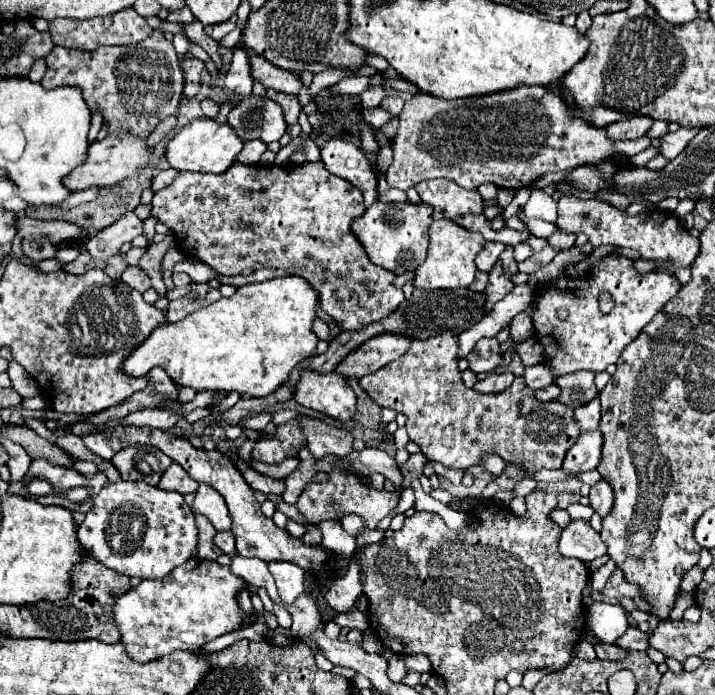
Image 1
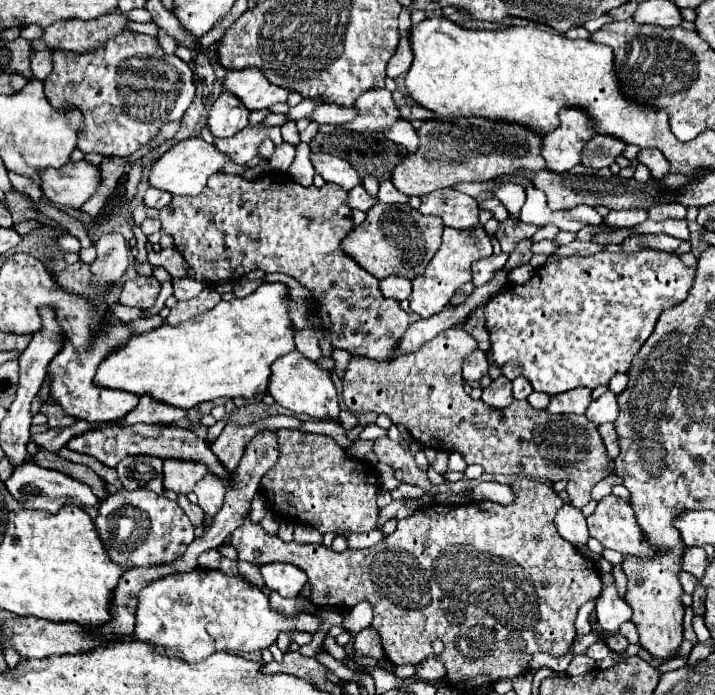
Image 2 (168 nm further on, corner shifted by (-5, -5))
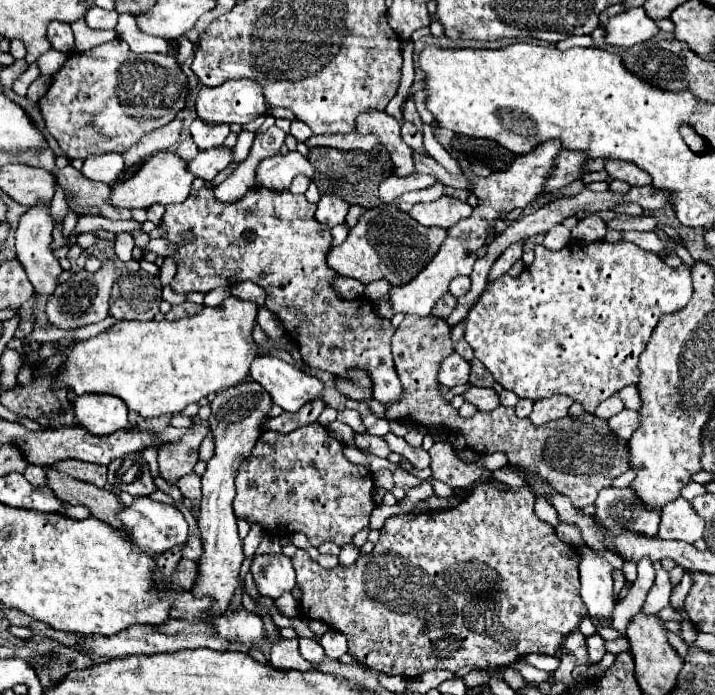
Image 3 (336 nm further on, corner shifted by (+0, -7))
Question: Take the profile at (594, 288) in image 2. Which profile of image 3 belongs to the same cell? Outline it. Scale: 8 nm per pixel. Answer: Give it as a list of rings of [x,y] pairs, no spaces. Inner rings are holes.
[[[570,241],[566,247],[562,247],[560,251],[550,251],[544,245],[536,245],[536,257],[534,263],[530,267],[526,267],[516,279],[512,279],[510,275],[502,275],[498,281],[490,281],[486,285],[486,291],[482,293],[480,301],[472,307],[472,311],[466,317],[466,329],[464,329],[464,339],[470,343],[470,347],[474,349],[474,357],[482,361],[482,365],[492,373],[494,381],[500,383],[504,389],[516,393],[518,397],[528,397],[528,399],[542,399],[542,397],[552,397],[552,395],[568,395],[570,399],[574,399],[576,403],[580,403],[584,407],[584,413],[594,413],[596,407],[608,399],[610,395],[614,395],[616,391],[620,391],[626,385],[638,385],[640,381],[640,369],[638,369],[638,357],[640,353],[646,349],[648,339],[654,331],[654,327],[658,325],[662,315],[668,313],[676,313],[678,309],[682,309],[692,297],[692,279],[690,279],[690,269],[686,265],[680,265],[676,269],[668,267],[660,255],[642,251],[638,245],[630,243],[630,241],[594,241],[594,243],[578,243],[578,241]]]

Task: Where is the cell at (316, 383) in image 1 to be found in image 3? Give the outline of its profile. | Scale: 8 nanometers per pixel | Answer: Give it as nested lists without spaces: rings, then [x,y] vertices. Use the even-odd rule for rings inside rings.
[[[276,357],[254,359],[254,365],[250,365],[250,377],[272,395],[276,405],[290,413],[298,411],[308,401],[320,399],[324,389],[316,377],[310,377]]]

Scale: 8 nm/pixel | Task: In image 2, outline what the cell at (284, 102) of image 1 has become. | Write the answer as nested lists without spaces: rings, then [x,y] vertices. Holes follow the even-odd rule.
[[[287,121],[285,125],[281,125],[281,133],[283,133],[283,141],[297,145],[299,143],[299,131],[295,127],[295,121]]]

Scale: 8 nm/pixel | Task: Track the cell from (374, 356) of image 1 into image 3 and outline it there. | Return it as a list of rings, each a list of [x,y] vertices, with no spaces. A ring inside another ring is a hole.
[[[518,241],[518,243],[514,243],[514,245],[510,245],[510,247],[496,259],[496,263],[494,263],[488,279],[492,281],[492,279],[498,279],[500,275],[508,273],[508,269],[522,257],[522,249],[524,249],[524,241]]]

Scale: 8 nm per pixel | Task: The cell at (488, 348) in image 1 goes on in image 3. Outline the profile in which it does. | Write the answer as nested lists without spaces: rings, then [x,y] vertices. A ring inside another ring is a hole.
[[[452,353],[440,365],[438,383],[446,385],[446,387],[464,385],[464,383],[468,383],[468,375],[470,375],[470,363],[466,363],[458,353]]]

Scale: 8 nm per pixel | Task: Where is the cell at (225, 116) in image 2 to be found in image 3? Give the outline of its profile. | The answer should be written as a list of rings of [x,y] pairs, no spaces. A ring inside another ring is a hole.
[[[198,119],[190,125],[190,135],[198,145],[198,149],[220,147],[228,137],[228,133],[230,133],[228,125],[202,125],[202,121]]]

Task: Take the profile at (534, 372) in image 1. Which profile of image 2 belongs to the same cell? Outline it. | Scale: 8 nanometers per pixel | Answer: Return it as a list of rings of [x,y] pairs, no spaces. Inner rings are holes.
[[[523,375],[513,381],[513,397],[515,399],[527,399],[531,393],[533,393],[533,387],[531,387],[531,383],[527,383],[527,379],[523,379]]]

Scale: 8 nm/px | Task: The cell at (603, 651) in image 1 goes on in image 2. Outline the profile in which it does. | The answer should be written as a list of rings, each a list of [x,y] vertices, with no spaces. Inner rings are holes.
[[[597,641],[597,643],[593,643],[593,645],[587,649],[587,655],[589,655],[591,659],[595,659],[595,661],[601,661],[601,659],[605,659],[605,657],[611,655],[611,649],[609,649],[603,641]]]

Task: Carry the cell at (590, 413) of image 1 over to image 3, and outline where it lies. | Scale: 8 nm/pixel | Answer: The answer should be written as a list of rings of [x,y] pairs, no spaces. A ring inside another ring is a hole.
[[[614,393],[612,397],[608,397],[606,401],[602,401],[602,403],[598,405],[598,409],[596,409],[596,413],[594,413],[594,415],[602,417],[602,419],[610,419],[612,415],[620,413],[622,409],[624,409],[624,401],[620,399],[620,395],[618,395],[618,393]]]

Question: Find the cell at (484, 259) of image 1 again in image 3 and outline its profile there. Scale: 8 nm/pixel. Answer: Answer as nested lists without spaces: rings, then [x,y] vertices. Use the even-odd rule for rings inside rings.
[[[460,275],[460,277],[454,277],[454,281],[450,283],[450,289],[448,289],[448,291],[450,291],[454,297],[462,297],[462,295],[468,293],[468,289],[470,289],[470,277]]]

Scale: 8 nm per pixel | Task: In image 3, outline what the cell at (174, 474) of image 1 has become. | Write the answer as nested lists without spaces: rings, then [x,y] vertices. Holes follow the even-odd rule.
[[[192,419],[192,427],[188,431],[190,433],[186,433],[180,441],[166,443],[162,449],[158,449],[160,475],[172,485],[176,485],[180,477],[192,473],[198,461],[198,447],[208,435],[208,427],[202,425],[200,419]]]

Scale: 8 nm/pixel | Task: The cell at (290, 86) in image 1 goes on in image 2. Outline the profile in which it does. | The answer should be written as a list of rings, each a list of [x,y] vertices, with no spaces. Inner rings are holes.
[[[247,67],[243,71],[229,71],[223,87],[225,91],[237,95],[251,111],[267,109],[279,101],[287,101],[291,93],[285,87],[275,87],[255,67]]]

